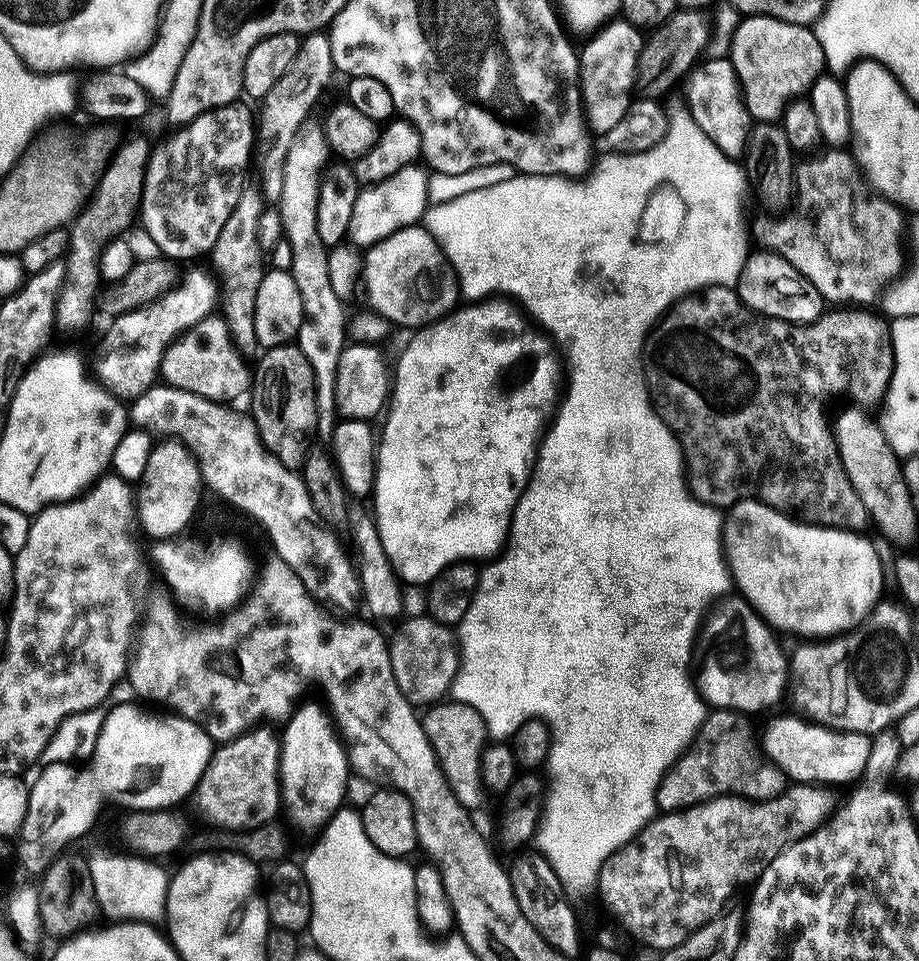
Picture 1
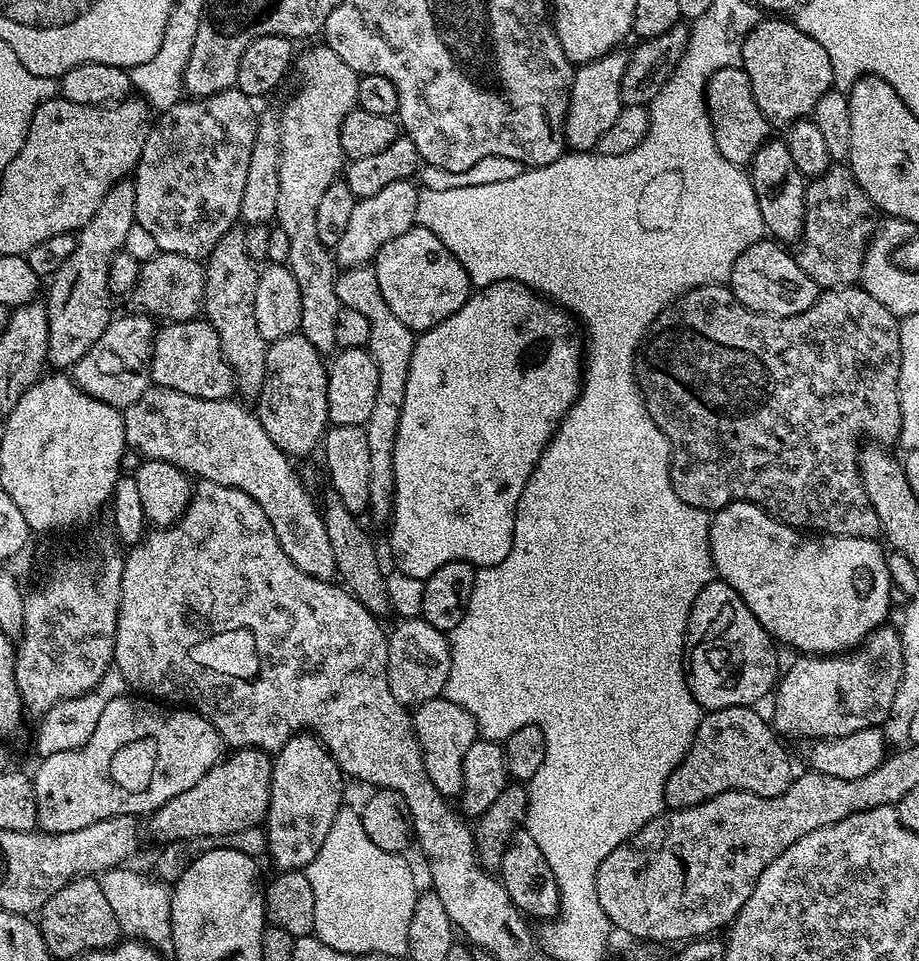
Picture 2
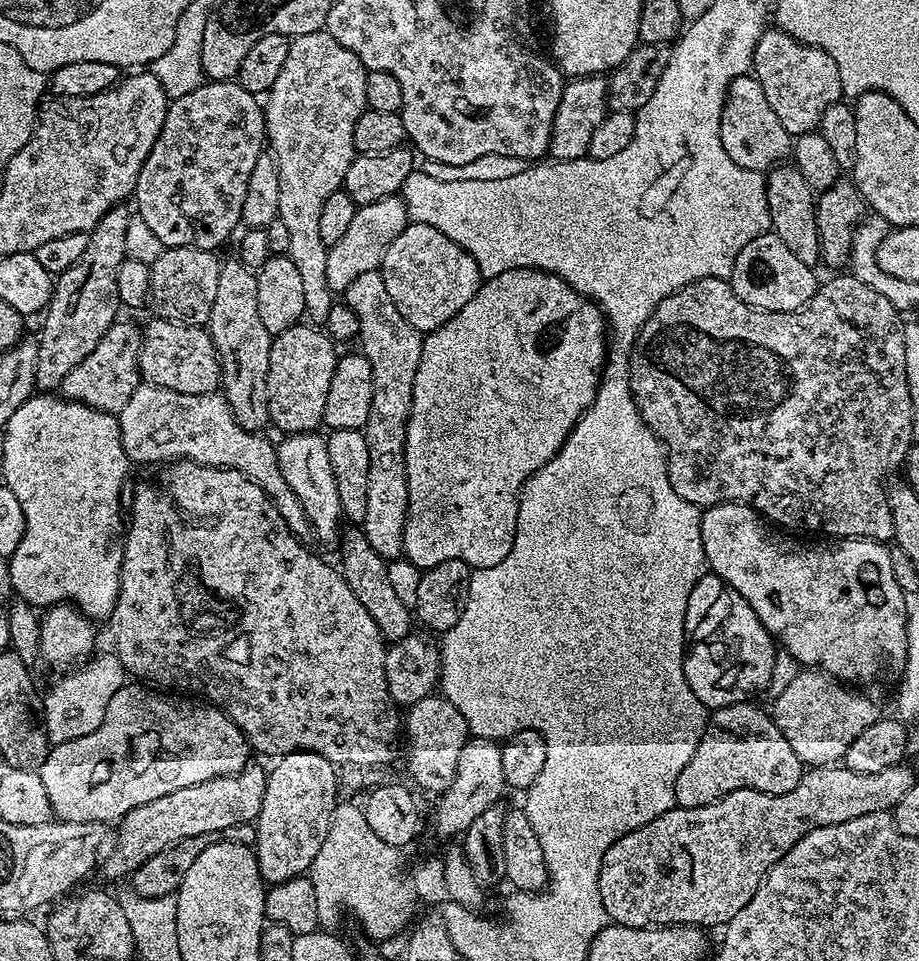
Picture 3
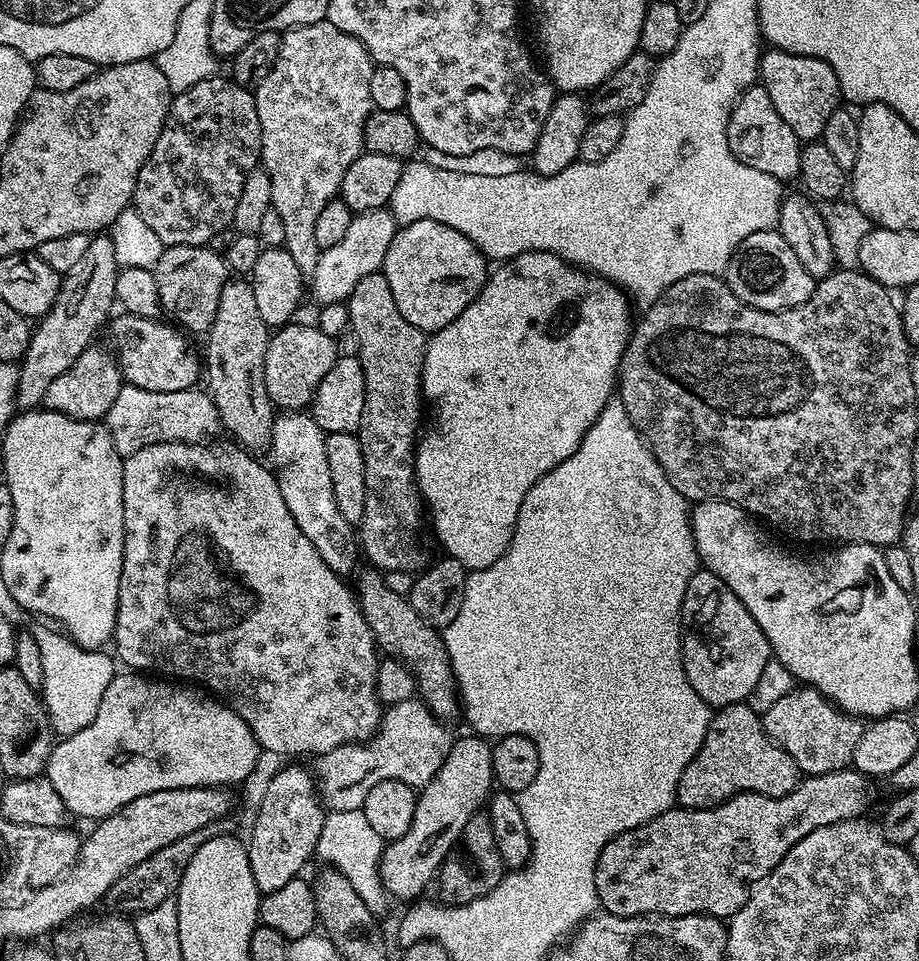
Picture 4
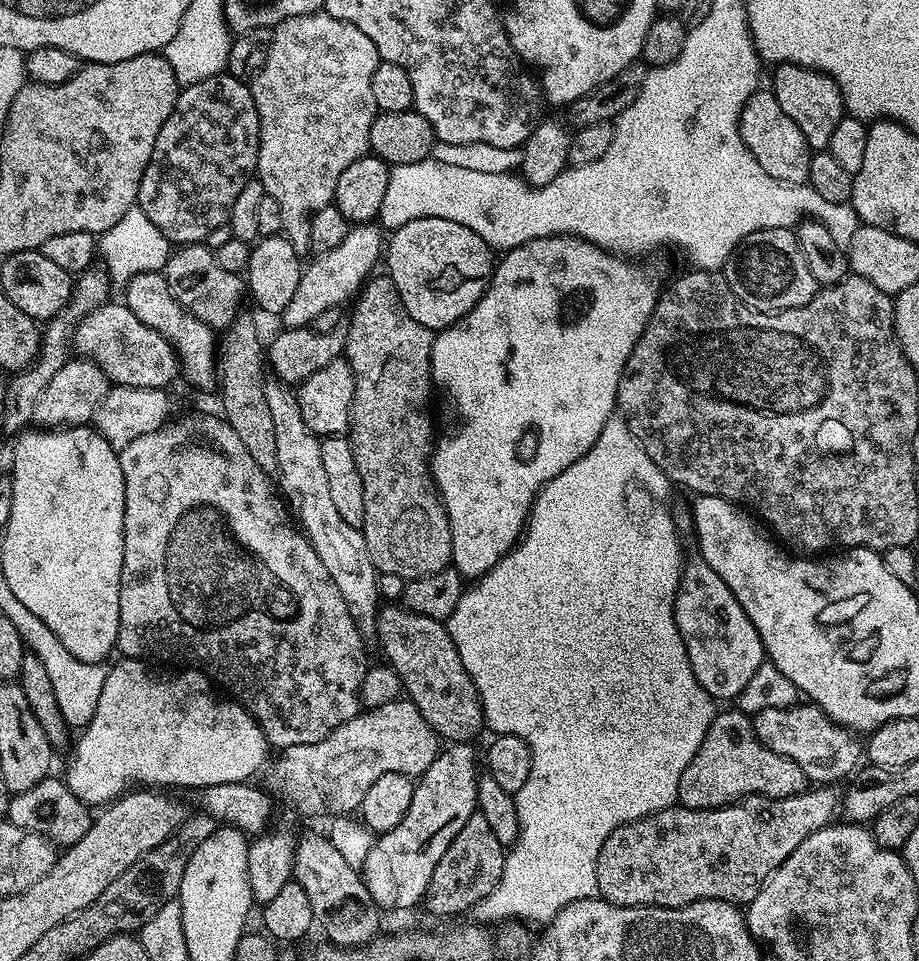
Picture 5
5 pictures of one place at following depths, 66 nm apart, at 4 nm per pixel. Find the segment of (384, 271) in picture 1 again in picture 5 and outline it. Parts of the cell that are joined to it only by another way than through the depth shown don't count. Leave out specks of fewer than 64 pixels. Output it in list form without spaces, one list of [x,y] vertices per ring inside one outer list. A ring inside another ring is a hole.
[[[414,218],[387,237],[386,264],[387,260],[386,274],[394,282],[406,314],[422,326],[439,330],[461,320],[484,297],[492,281],[494,250],[462,222]]]

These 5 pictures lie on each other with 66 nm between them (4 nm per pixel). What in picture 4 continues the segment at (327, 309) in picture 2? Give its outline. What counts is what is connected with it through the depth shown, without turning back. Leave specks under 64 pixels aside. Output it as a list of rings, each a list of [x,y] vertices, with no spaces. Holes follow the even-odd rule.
[[[325,18],[283,33],[278,58],[270,74],[266,74],[266,78],[262,78],[262,82],[254,88],[260,123],[262,170],[270,178],[272,206],[278,218],[282,218],[282,246],[305,274],[316,271],[322,251],[318,242],[314,242],[318,214],[322,214],[326,202],[337,199],[346,170],[350,170],[350,166],[364,152],[366,118],[374,111],[370,98],[373,67],[374,61],[366,46],[362,46],[358,38],[338,30],[338,26]]]

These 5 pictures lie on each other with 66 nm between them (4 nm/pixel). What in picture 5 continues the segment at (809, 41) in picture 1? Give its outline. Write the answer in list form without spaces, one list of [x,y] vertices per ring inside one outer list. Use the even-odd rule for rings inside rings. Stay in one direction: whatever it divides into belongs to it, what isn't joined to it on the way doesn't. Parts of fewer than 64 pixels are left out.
[[[777,64],[773,72],[776,73],[772,76],[770,91],[778,98],[778,106],[782,106],[782,111],[794,121],[794,126],[802,130],[802,138],[806,138],[809,148],[827,149],[835,127],[846,114],[844,99],[834,78],[824,72],[797,64]]]

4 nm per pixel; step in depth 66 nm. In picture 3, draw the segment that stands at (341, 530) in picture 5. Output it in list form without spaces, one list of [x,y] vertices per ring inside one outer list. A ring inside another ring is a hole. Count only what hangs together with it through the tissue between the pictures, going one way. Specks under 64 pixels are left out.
[[[316,432],[289,433],[276,446],[276,461],[289,493],[299,500],[317,538],[322,542],[335,543],[342,525],[341,504],[338,502],[337,484],[330,470],[327,441]]]

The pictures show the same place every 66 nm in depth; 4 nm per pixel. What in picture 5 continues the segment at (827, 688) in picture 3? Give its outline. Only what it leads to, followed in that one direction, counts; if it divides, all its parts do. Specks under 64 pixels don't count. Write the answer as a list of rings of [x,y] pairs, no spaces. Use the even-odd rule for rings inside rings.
[[[800,702],[795,707],[784,709],[762,710],[754,716],[752,729],[756,731],[756,737],[762,742],[762,746],[774,750],[774,754],[782,754],[798,762],[798,766],[802,766],[802,770],[808,775],[809,781],[820,786],[835,785],[837,783],[835,780],[847,781],[857,771],[861,763],[859,760],[862,760],[862,744],[861,741],[860,744],[856,741],[859,740],[857,733],[835,724],[830,716],[811,702]]]

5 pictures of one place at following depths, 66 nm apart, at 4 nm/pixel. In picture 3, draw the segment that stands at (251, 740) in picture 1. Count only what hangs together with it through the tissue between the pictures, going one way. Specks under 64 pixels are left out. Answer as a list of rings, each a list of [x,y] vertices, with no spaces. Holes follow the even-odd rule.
[[[249,766],[243,772],[237,772],[235,776],[219,776],[210,778],[206,782],[198,782],[194,786],[182,786],[182,790],[174,790],[174,794],[162,794],[162,798],[154,798],[154,802],[146,802],[134,810],[130,810],[118,821],[120,828],[116,832],[116,845],[108,852],[108,857],[103,857],[104,876],[108,880],[120,880],[131,877],[132,873],[142,866],[154,854],[182,842],[186,838],[194,838],[198,834],[206,834],[208,831],[226,830],[240,825],[247,825],[255,821],[262,806],[262,794],[264,793],[263,771],[259,772],[255,766]]]

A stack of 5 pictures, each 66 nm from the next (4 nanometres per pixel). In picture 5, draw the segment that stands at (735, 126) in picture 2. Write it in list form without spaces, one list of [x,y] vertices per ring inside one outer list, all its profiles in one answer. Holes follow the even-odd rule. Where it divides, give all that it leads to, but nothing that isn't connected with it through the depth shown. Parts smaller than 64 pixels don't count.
[[[758,90],[746,102],[740,115],[740,137],[758,166],[779,184],[800,186],[807,181],[813,149],[809,148],[806,138],[802,138],[802,130],[798,130],[782,106],[778,106],[778,98],[772,91]]]

